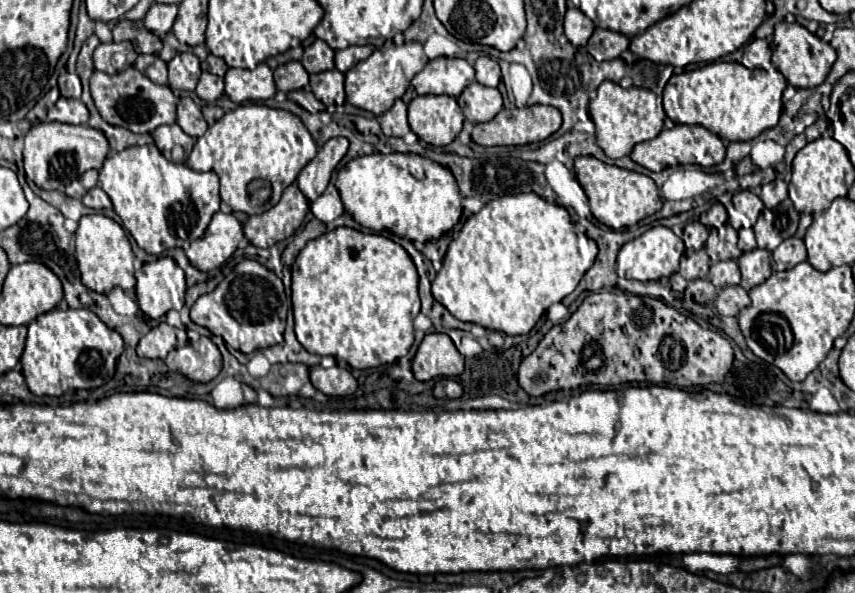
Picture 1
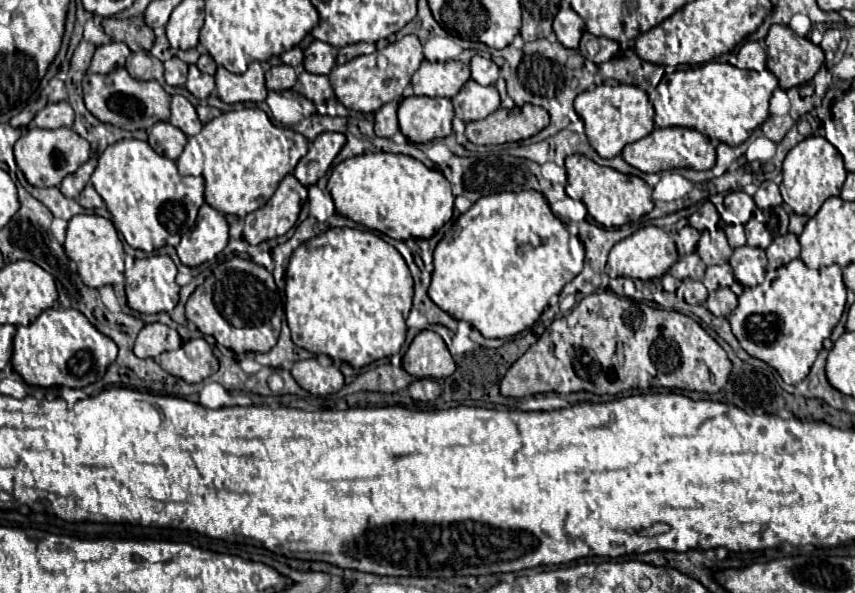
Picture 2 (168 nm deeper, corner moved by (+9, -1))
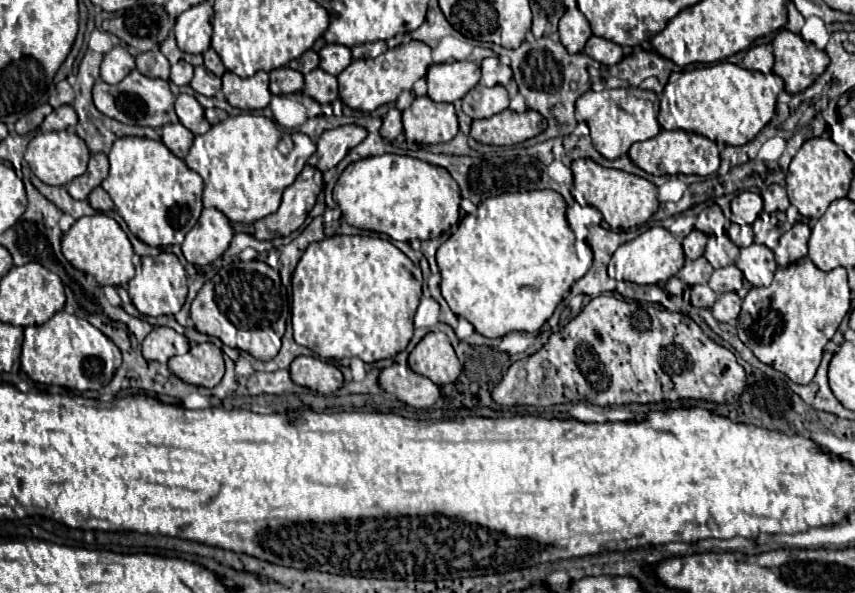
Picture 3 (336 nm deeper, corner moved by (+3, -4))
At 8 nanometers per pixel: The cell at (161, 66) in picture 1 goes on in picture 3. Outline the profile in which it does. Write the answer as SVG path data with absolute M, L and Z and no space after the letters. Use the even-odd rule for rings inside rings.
M151 50L147 54L137 56L137 68L141 70L141 74L145 74L149 78L169 80L169 62L167 62L167 58L159 50Z

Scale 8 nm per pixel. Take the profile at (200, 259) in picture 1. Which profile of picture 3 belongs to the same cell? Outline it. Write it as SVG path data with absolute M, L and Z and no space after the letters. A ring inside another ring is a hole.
M205 208L195 228L185 236L181 250L189 264L205 266L217 260L229 248L231 240L233 228L229 218L217 208Z

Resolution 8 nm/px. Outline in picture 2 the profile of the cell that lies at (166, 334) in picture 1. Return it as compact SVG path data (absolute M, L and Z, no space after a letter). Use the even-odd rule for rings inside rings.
M151 323L145 325L135 341L135 355L145 357L159 357L165 351L178 349L182 345L182 339L176 330L163 323Z

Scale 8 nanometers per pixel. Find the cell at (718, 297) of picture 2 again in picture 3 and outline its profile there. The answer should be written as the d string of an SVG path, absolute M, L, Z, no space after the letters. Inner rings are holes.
M725 292L717 298L711 312L719 322L733 322L739 316L741 310L741 298L735 292Z

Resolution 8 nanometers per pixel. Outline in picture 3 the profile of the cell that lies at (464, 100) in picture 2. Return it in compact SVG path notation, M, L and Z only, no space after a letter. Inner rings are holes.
M477 84L461 100L463 114L467 114L473 120L475 118L491 118L507 108L509 108L509 96L503 86L487 88L483 84Z

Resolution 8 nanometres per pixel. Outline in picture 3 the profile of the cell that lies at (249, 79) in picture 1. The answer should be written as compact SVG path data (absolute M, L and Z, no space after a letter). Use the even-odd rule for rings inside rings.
M263 70L251 78L239 78L233 72L225 72L223 94L231 106L241 110L261 110L273 98L269 90L269 74Z

